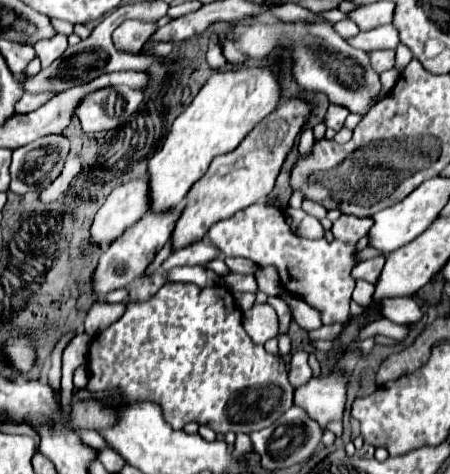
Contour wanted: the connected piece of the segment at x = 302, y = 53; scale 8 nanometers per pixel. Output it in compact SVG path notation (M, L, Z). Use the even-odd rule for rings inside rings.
M252 19L248 25L232 27L232 31L240 41L240 51L254 59L266 59L278 51L290 51L294 61L292 71L300 87L326 93L330 103L342 105L350 113L366 115L366 111L370 111L370 107L376 105L376 99L380 97L380 75L372 69L366 51L350 47L330 23L302 25L282 21L264 23L262 19Z

